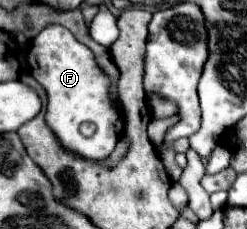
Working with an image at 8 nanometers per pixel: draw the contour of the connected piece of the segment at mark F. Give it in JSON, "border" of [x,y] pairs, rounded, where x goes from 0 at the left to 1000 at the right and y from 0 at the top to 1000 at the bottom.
{"border":[[[202,109],[130,170],[113,284],[130,336],[186,389],[182,528],[251,642],[348,694],[429,694],[502,572],[502,502],[445,450],[445,362],[389,275],[381,231],[308,179],[267,118]]]}

